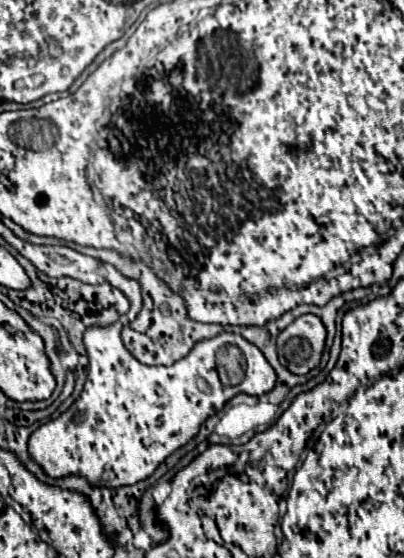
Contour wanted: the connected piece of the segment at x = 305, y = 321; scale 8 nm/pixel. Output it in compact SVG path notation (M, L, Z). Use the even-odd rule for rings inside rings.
M306 313L278 335L280 363L296 375L306 375L320 363L326 327L320 317Z

